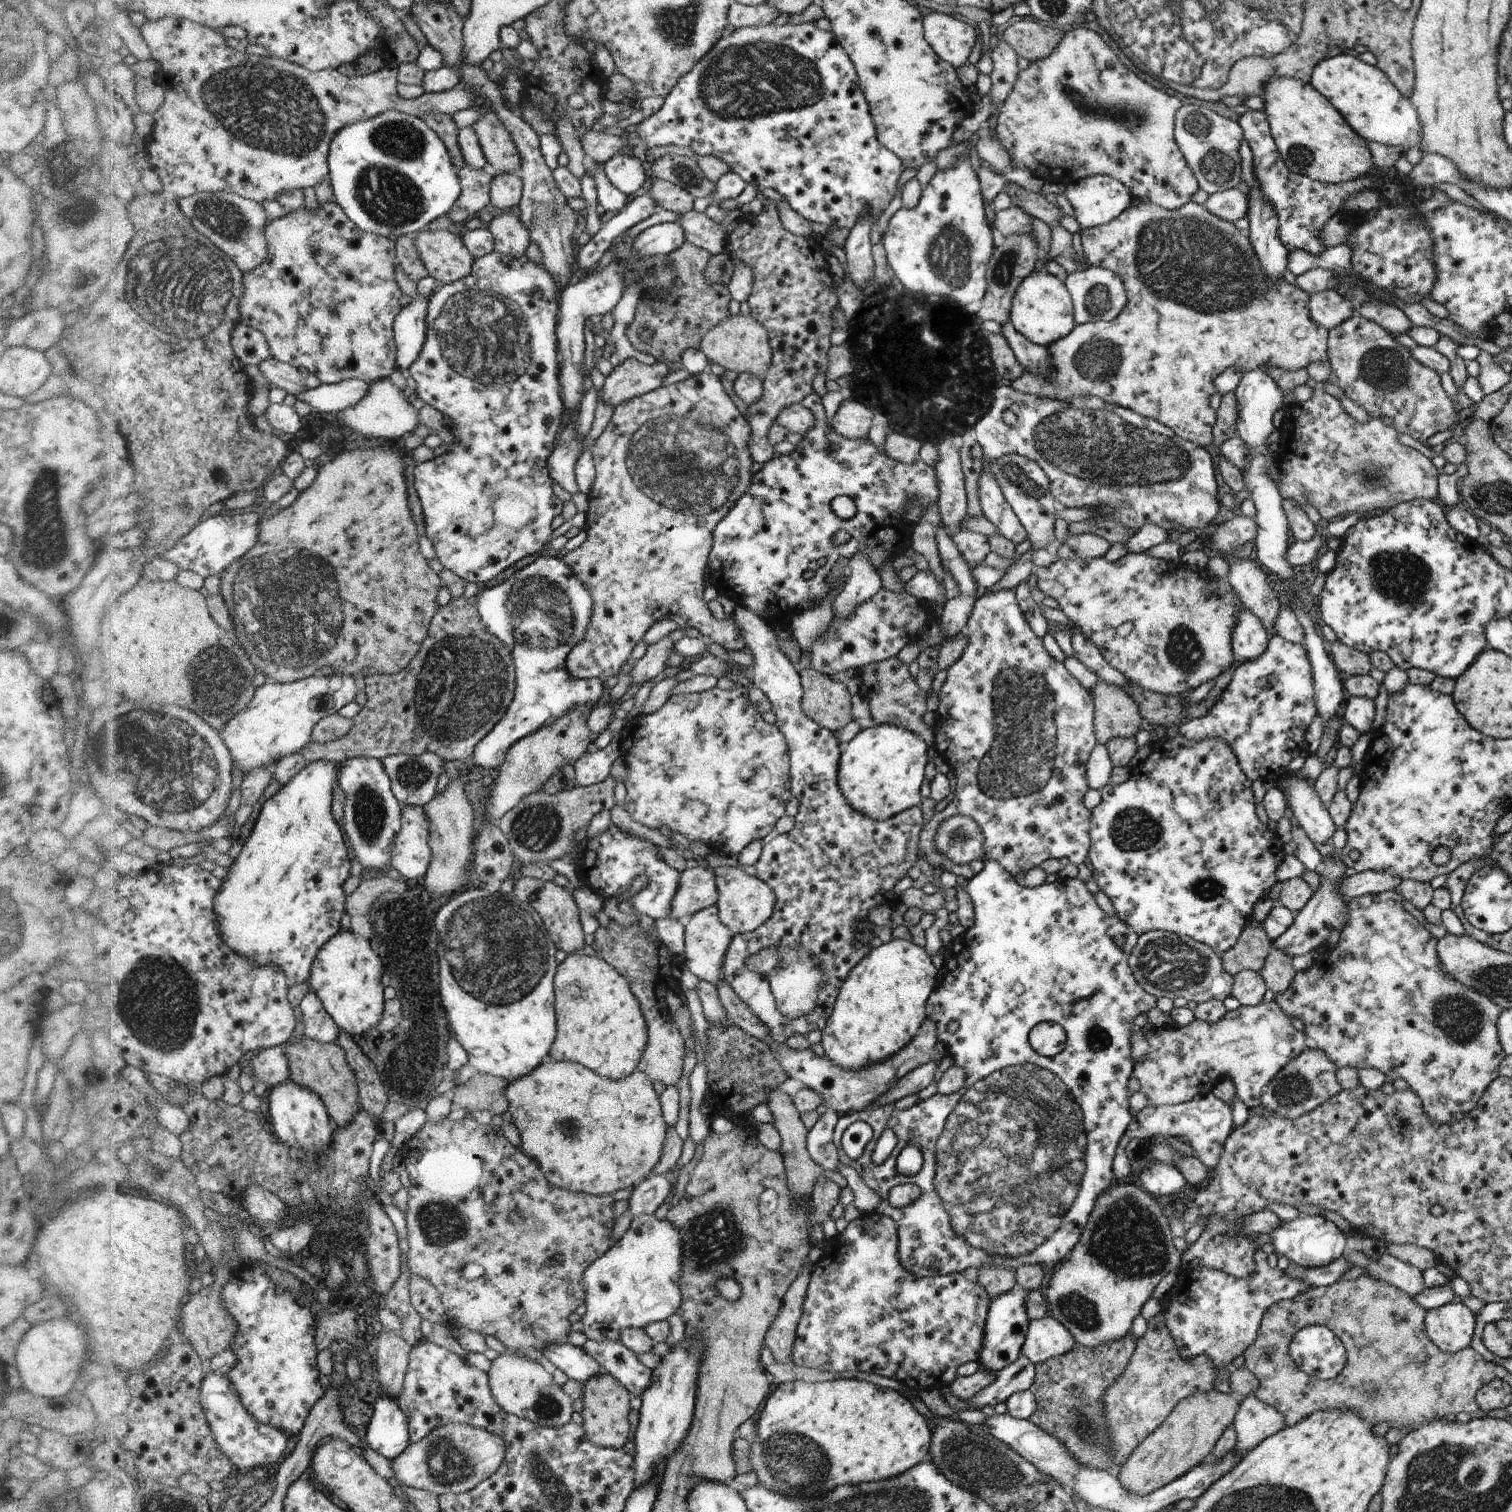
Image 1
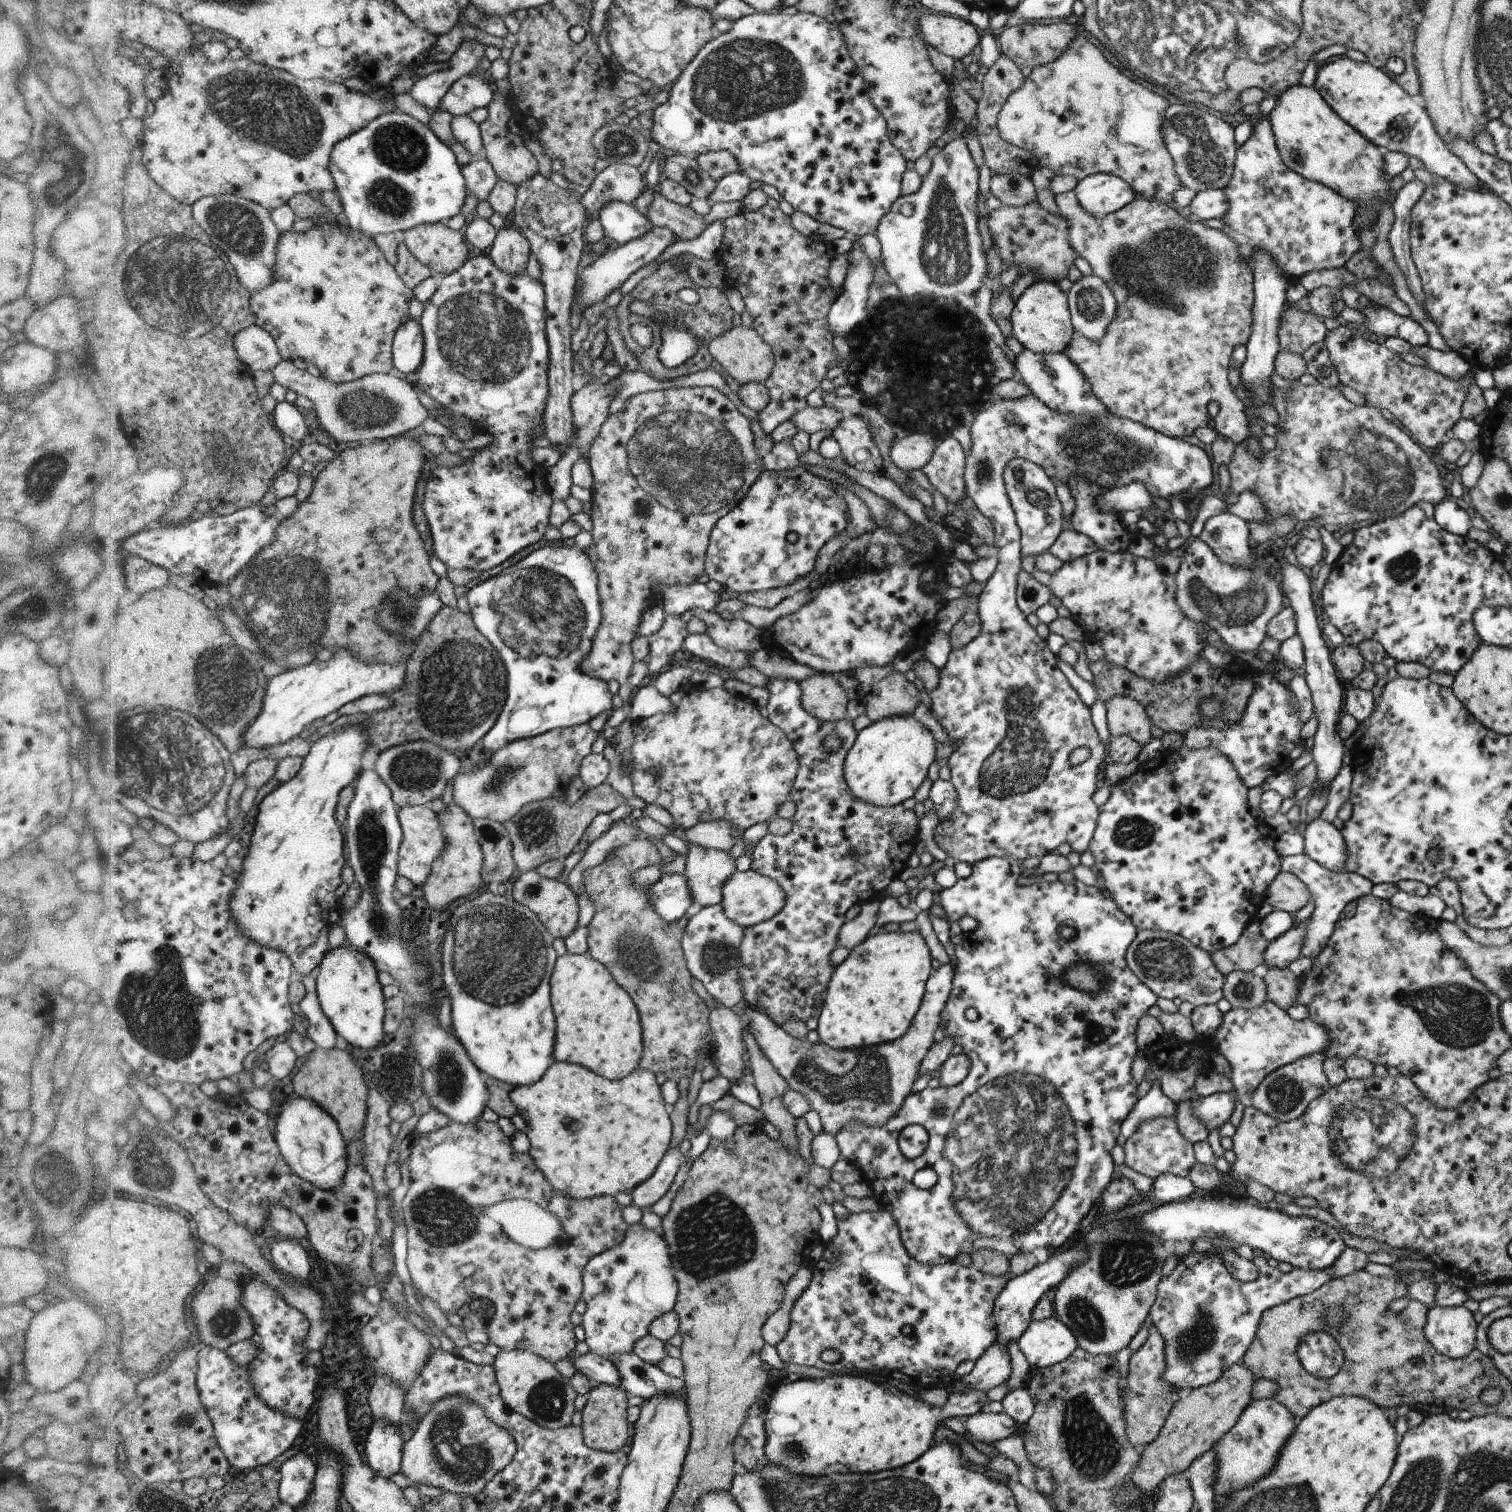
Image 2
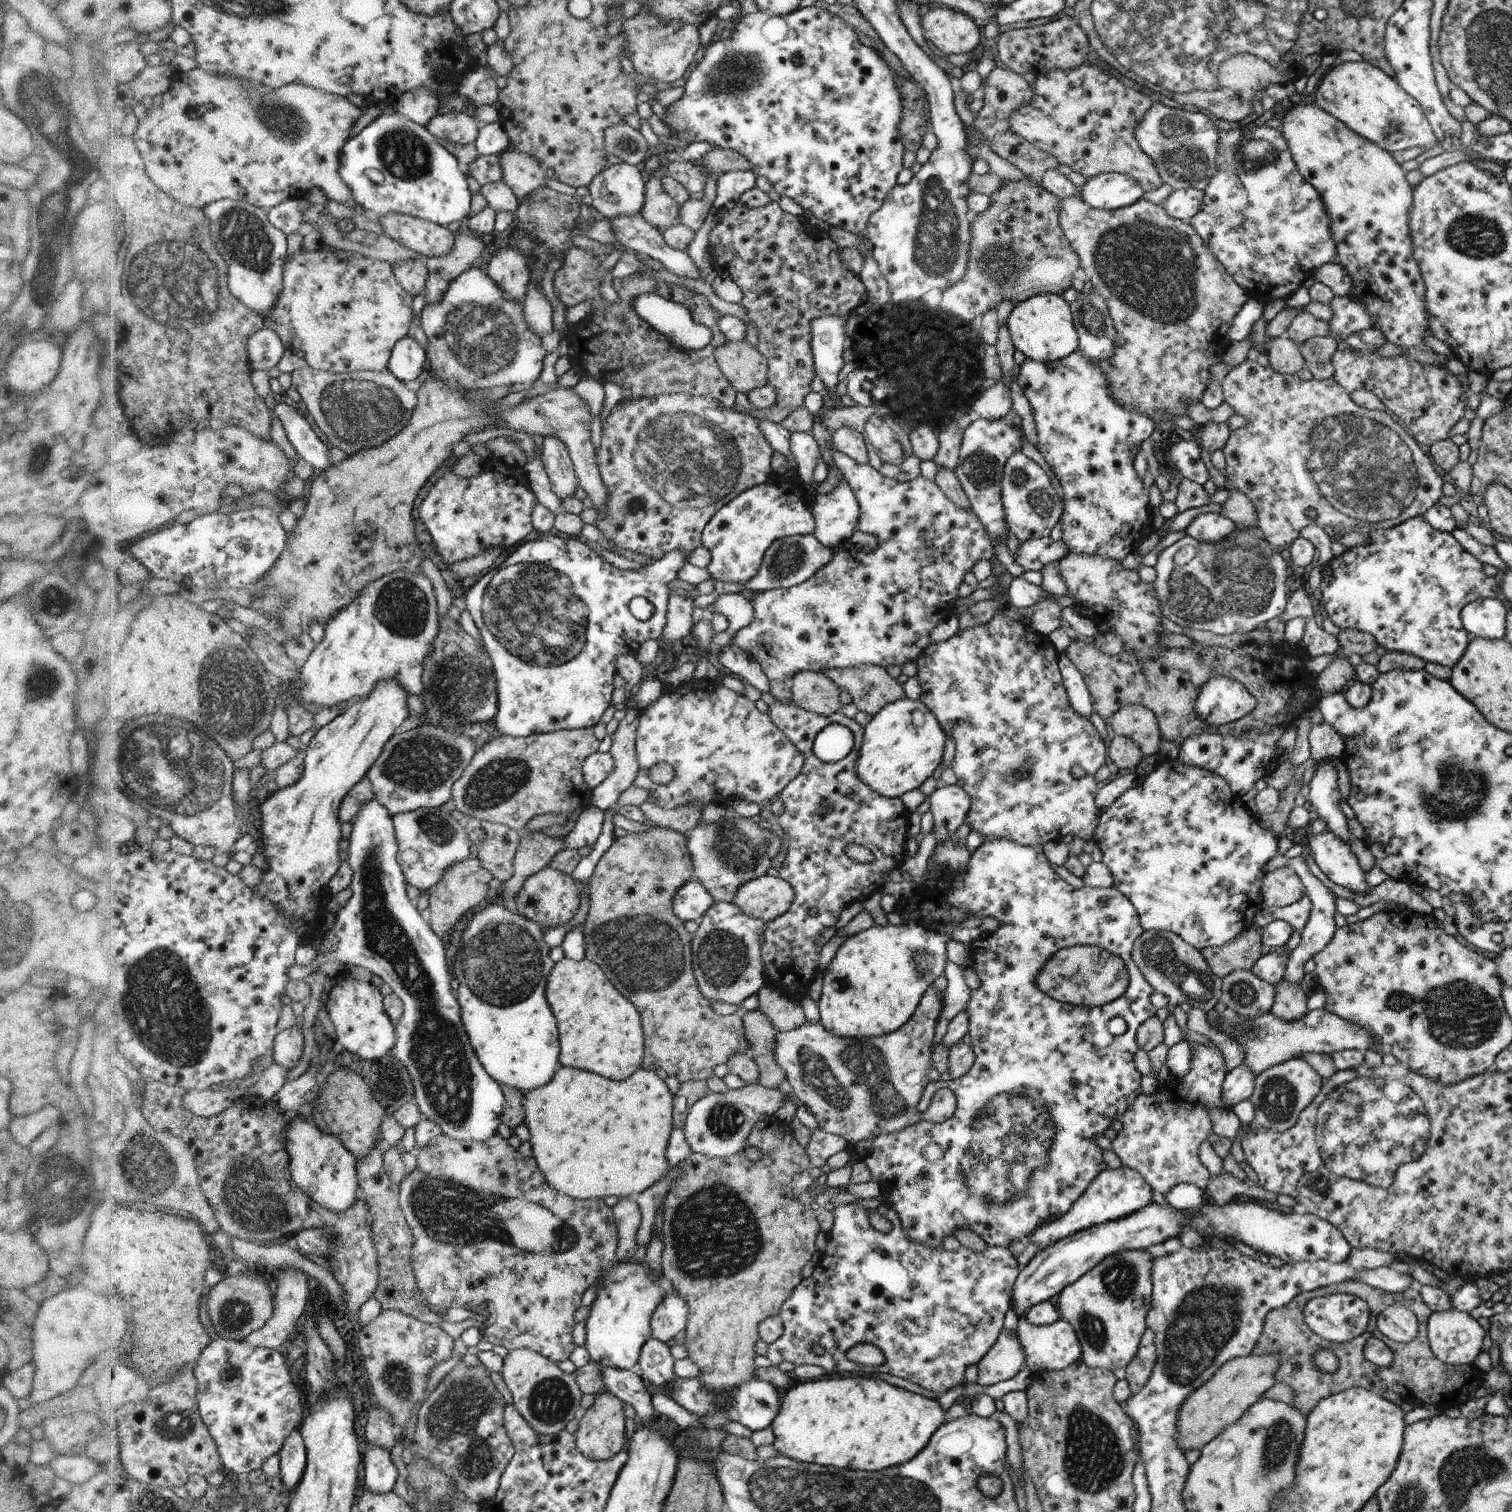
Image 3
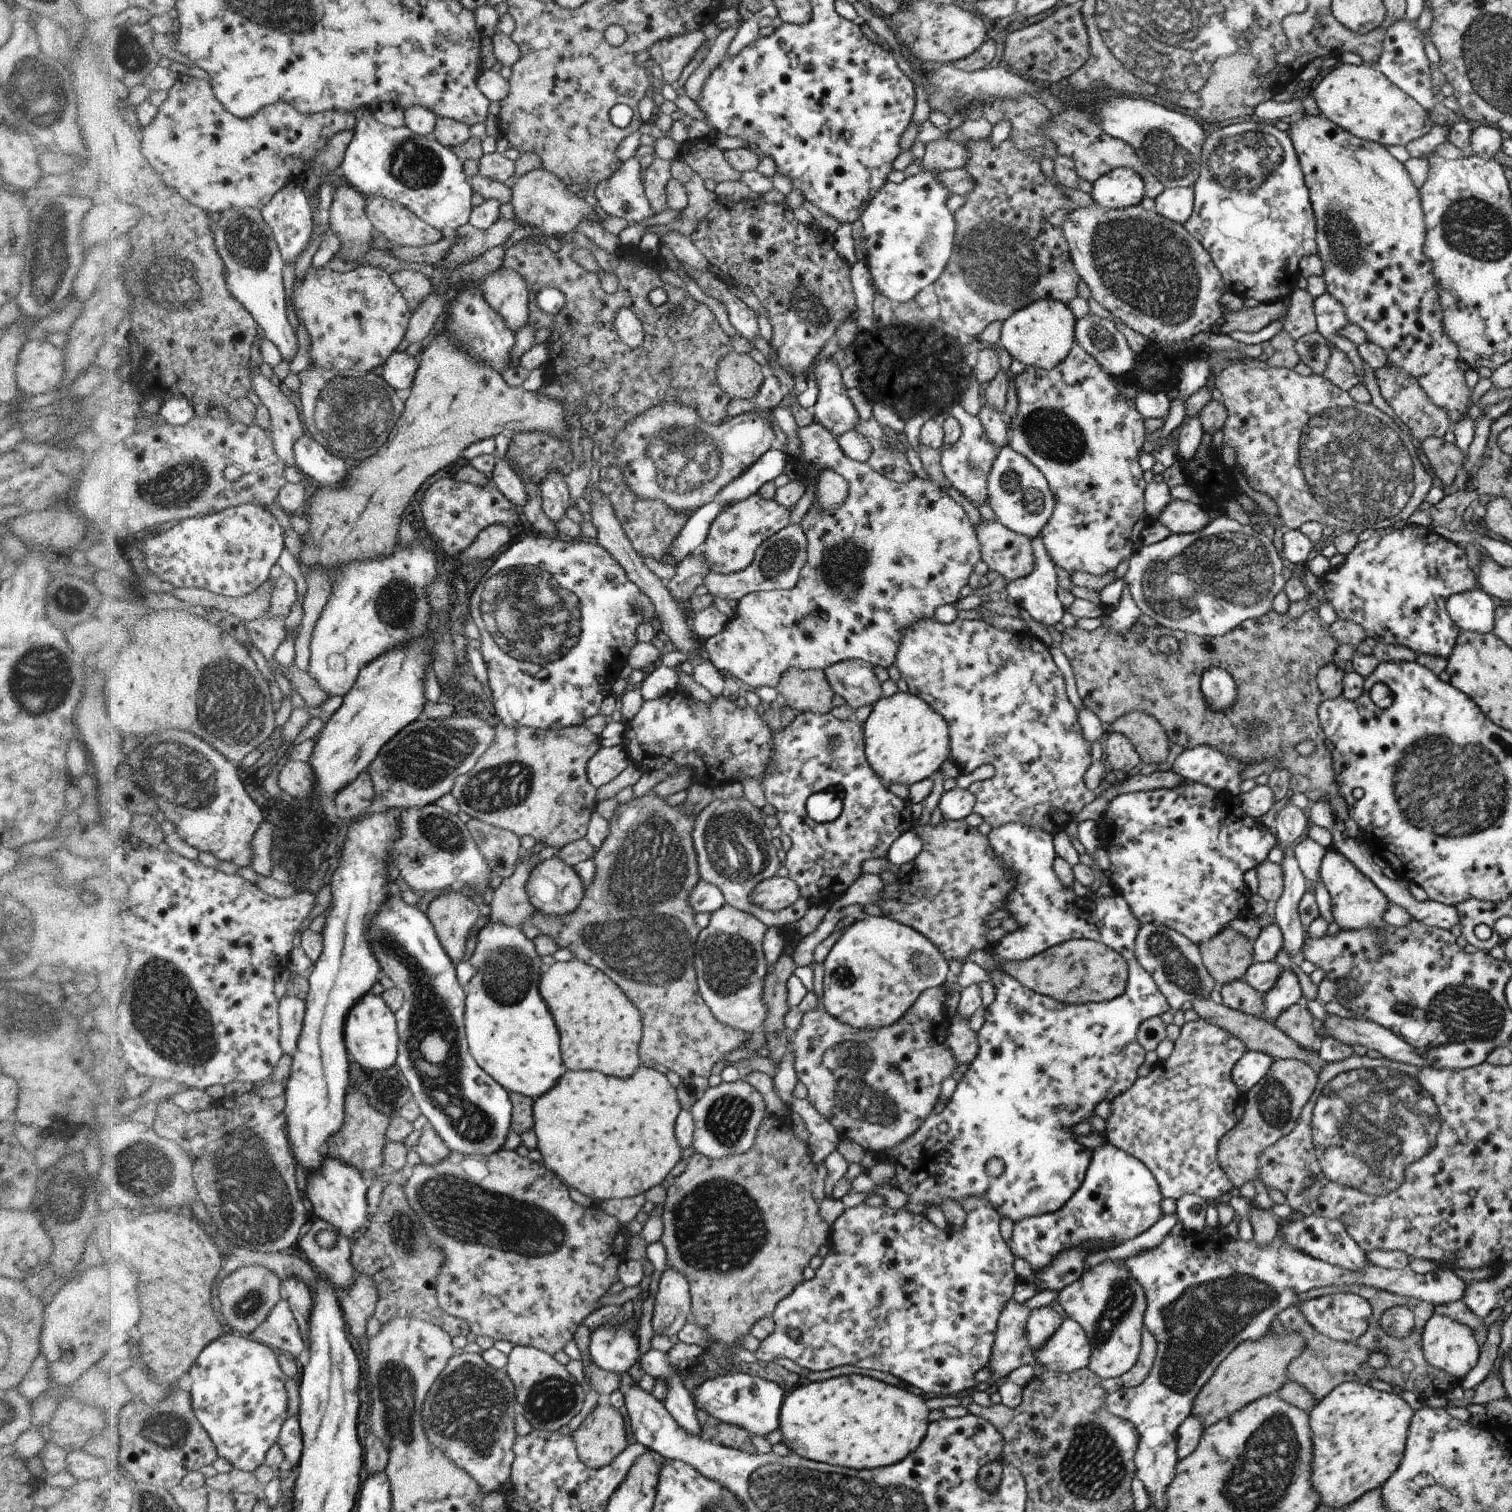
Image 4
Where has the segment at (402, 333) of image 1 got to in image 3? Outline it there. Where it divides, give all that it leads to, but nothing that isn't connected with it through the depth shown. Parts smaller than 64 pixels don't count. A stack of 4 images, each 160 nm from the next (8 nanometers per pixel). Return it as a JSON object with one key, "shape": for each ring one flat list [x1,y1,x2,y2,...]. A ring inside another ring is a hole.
{"shape":[[411,334,397,342,393,348,387,370,406,383,418,378,420,372,427,368,427,359,425,348]]}

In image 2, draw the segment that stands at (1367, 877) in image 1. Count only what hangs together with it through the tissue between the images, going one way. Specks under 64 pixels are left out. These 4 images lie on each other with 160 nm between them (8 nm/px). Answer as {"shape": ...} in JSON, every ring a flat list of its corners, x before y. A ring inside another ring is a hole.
{"shape":[[1288,855,1282,857,1282,870,1294,873,1308,887,1311,901,1314,902,1314,911,1309,917,1307,933,1301,950,1302,957,1313,959,1326,948,1335,926,1339,921,1342,910,1350,909,1361,896,1369,895,1375,883,1358,873,1328,870,1322,863,1312,860,1308,855]]}

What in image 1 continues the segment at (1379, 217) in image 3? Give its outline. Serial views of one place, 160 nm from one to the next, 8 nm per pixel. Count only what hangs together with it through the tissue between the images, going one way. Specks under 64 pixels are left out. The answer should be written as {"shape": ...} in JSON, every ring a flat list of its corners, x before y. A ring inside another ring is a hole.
{"shape":[[1272,77,1265,82,1262,99,1272,135,1292,172,1336,184,1364,177,1372,168,1368,142,1310,83,1296,77]]}

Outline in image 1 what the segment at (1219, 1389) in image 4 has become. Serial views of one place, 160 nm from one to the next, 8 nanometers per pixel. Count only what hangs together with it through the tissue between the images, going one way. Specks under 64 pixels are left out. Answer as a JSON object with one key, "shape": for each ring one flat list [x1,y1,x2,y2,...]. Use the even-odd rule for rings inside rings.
{"shape":[[1220,1391,1197,1393,1182,1400,1169,1418,1149,1435,1116,1471,1117,1479,1126,1491,1145,1497,1180,1479,1204,1462,1221,1440,1225,1430,1233,1424,1240,1410,1240,1396]]}

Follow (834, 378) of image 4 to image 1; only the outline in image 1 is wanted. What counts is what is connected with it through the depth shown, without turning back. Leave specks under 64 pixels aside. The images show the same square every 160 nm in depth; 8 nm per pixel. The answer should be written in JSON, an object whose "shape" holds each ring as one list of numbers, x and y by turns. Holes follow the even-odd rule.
{"shape":[[862,215,851,228,846,244,843,246,847,256,848,276,861,290,874,276,874,259,872,259,872,241,870,229,873,220,868,215]]}

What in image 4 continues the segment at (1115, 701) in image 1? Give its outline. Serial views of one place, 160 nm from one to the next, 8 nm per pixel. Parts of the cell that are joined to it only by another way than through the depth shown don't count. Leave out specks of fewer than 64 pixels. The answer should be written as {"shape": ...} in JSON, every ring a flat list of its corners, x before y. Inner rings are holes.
{"shape":[[1132,711,1116,719,1108,728,1123,734,1135,746,1141,766,1171,760,1171,740,1157,717,1142,711]]}

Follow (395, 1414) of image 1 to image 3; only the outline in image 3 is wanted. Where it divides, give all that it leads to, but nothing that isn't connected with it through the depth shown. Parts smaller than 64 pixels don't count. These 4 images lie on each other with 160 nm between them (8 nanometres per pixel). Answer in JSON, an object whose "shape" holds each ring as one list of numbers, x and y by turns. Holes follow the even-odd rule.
{"shape":[[368,1443,364,1456,364,1488,373,1493,392,1491,398,1478,398,1469,392,1463,390,1451,380,1445]]}

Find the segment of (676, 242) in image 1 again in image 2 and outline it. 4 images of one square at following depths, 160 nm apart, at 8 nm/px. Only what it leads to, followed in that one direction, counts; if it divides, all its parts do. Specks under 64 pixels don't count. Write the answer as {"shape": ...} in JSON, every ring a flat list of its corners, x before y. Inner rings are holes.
{"shape":[[652,226,647,234,644,233,637,239,629,240,627,243,608,251,596,261,592,262,592,264,579,269,577,279,579,293,574,296,574,301,578,302,584,310,590,306,594,306,594,304,598,304,598,302,602,302,602,300,608,298,614,290,620,289,622,284,624,284,636,270,640,270,645,264,650,264,650,262,656,260,656,258,674,242,675,234,670,228]]}

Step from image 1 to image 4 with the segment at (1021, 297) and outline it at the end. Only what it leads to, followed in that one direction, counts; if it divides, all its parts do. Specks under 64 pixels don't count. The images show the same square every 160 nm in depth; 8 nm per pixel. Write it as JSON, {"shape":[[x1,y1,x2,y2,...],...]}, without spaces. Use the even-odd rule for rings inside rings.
{"shape":[[1035,299,1033,303,1014,311,1004,320,999,344,1026,366,1051,369,1064,362,1074,346,1074,314,1061,300]]}

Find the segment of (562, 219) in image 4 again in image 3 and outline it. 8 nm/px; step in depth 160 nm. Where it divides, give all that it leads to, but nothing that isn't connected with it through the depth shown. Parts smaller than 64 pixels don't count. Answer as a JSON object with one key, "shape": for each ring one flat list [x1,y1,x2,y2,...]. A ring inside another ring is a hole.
{"shape":[[504,149,498,156,503,181,514,191,519,202,546,186,545,169,528,153]]}

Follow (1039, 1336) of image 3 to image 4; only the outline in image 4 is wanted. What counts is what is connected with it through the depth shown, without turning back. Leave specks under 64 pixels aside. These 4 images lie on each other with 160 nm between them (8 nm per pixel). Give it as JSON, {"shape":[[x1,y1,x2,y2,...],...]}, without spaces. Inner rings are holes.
{"shape":[[1064,1316,1064,1322,1034,1356,1035,1362,1046,1366,1048,1371,1069,1373,1088,1366,1092,1346,1081,1324]]}

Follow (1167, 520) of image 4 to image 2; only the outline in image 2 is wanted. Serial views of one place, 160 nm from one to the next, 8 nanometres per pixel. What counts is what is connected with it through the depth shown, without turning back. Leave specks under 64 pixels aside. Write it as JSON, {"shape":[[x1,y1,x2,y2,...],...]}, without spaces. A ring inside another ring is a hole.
{"shape":[[1221,513,1207,519,1199,537,1226,564,1250,567,1257,560,1250,551,1253,543,1248,523,1232,513]]}

